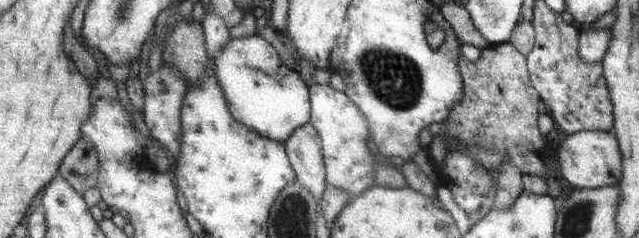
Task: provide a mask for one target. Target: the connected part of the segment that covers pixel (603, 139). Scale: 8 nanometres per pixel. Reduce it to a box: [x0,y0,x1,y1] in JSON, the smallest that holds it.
[558,132,622,190]

